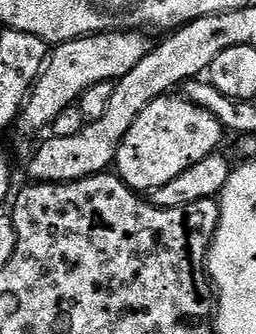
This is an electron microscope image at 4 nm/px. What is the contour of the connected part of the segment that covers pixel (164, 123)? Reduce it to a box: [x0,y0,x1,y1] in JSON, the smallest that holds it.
[116,96,222,192]

